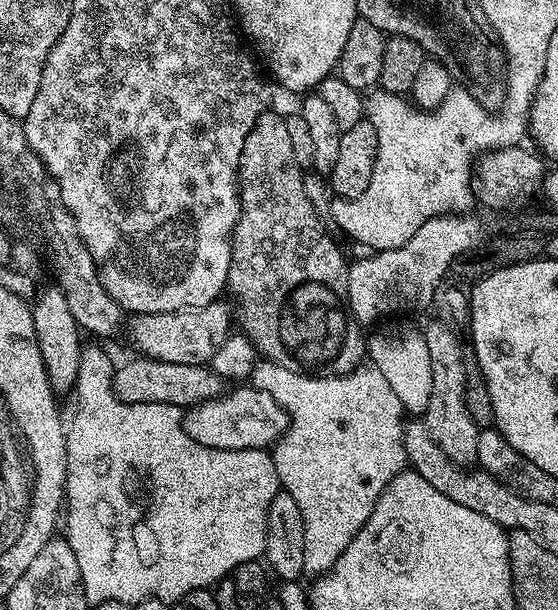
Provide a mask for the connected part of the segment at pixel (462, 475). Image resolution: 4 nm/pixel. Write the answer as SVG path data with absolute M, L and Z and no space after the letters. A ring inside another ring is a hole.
M412 420L404 428L404 447L411 469L416 470L428 484L434 484L442 496L450 496L454 504L466 504L466 508L471 508L473 512L479 512L481 516L486 516L494 520L494 524L504 527L505 531L516 530L516 500L523 500L510 488L503 486L494 476L487 474L485 470L479 468L464 469L458 464L454 464L438 448L438 444L430 436L430 432L424 427L423 421Z

